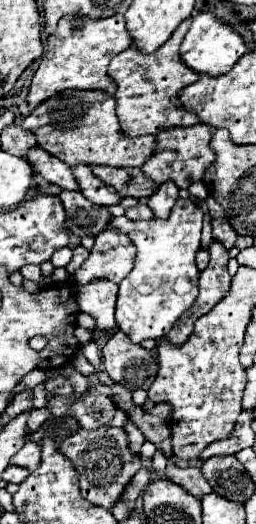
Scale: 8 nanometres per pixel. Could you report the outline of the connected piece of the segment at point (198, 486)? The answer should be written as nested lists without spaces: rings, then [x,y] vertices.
[[[168,456],[168,466],[166,466],[166,476],[168,480],[180,484],[182,488],[186,488],[192,496],[196,498],[202,498],[204,494],[208,494],[212,488],[210,484],[206,482],[206,478],[202,476],[202,470],[200,468],[186,468],[186,470],[180,470],[174,462],[174,456]]]

